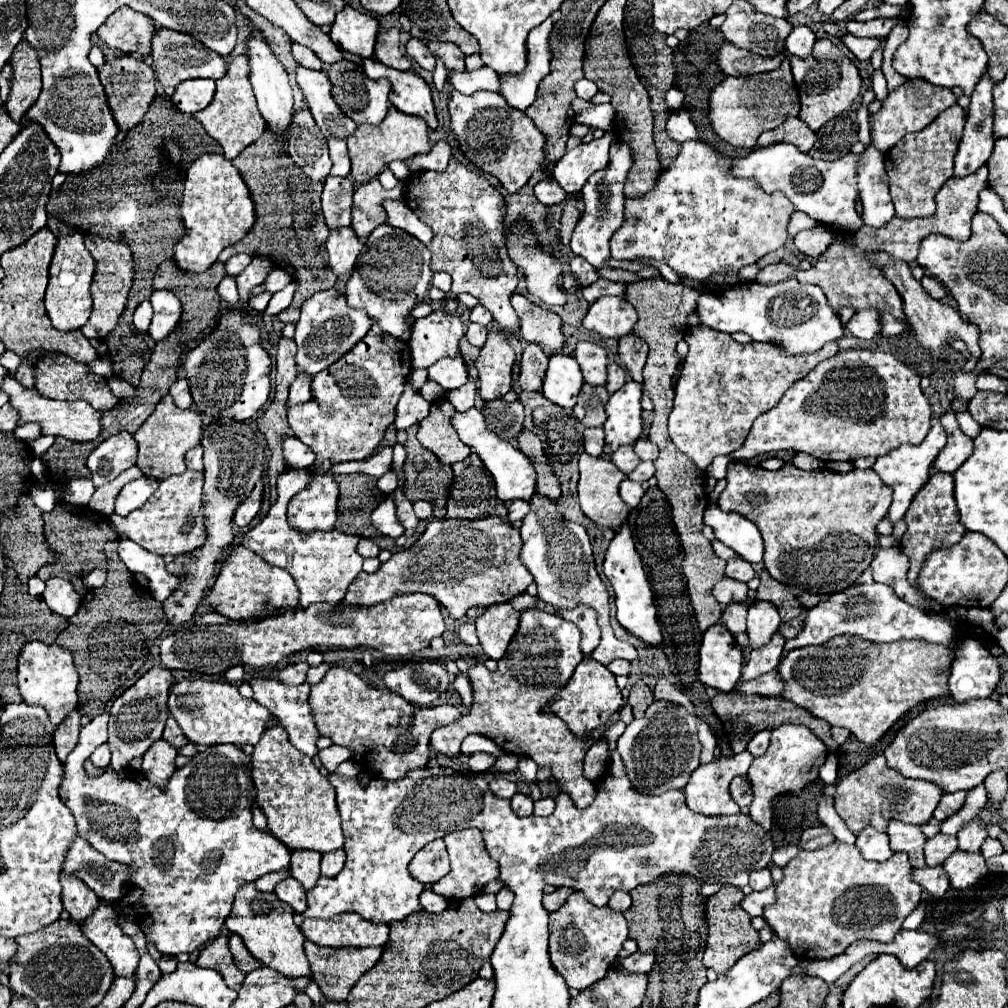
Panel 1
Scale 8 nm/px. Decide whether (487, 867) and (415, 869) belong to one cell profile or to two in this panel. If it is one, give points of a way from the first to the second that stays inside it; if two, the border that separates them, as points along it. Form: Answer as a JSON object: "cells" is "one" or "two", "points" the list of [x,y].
{"cells":"two","points":[[433,884],[436,881],[442,879],[442,877],[445,877],[450,870],[449,855],[448,850],[446,849],[444,838]]}

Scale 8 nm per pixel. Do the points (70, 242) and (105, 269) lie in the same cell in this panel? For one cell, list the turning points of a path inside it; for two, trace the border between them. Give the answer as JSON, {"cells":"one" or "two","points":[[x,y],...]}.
{"cells":"two","points":[[80,330],[88,322],[92,312],[91,284],[96,266],[96,260],[92,257],[90,251],[86,249],[83,234]]}

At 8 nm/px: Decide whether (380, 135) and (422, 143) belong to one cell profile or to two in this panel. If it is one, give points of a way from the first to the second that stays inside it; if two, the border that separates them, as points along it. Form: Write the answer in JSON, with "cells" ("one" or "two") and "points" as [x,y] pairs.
{"cells":"one","points":[[399,147]]}

